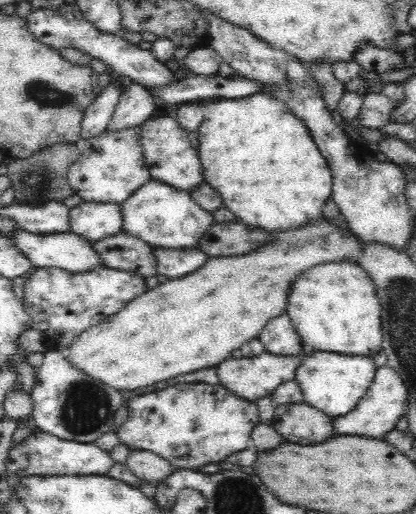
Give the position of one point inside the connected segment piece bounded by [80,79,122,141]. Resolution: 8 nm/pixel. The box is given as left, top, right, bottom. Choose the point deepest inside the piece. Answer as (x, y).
(96, 116)

